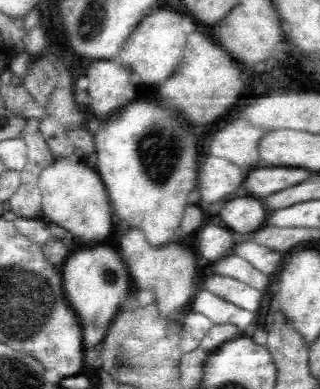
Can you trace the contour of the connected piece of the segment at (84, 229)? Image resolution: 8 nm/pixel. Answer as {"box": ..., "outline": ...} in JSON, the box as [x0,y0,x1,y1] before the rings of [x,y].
{"box":[40,158,113,246],"outline":[[[66,158],[55,159],[40,173],[41,216],[68,230],[78,244],[94,246],[112,234],[113,210],[100,175],[86,164],[74,164]]]}

